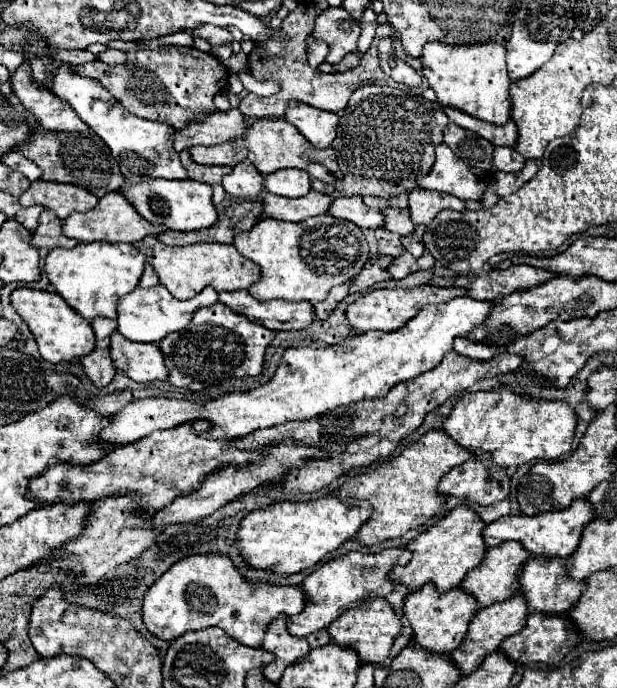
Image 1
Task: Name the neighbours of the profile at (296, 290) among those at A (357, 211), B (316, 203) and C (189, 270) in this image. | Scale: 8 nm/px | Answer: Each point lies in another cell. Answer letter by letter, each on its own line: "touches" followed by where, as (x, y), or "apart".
A: touches (345, 220)
B: touches (291, 221)
C: touches (252, 262)

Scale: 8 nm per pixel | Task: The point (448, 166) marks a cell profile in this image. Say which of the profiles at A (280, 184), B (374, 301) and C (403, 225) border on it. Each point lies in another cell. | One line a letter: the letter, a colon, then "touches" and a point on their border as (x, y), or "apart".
A: apart
B: apart
C: apart

